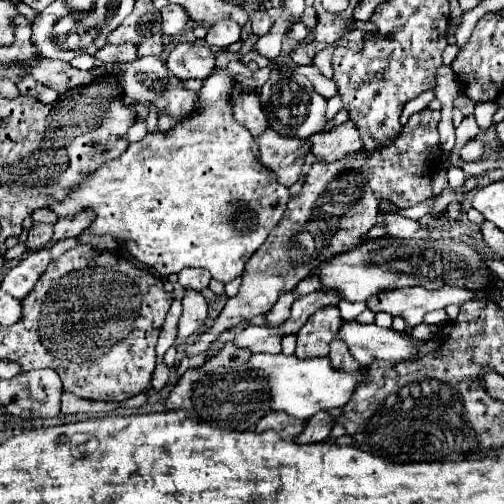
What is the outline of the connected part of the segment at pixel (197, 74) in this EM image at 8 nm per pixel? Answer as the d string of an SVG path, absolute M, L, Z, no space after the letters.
M178 44L166 58L166 66L178 78L204 80L214 72L214 52L202 44Z

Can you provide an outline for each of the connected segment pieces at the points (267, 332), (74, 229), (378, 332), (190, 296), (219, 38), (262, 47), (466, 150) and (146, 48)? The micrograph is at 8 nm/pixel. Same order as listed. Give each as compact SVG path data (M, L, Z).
M248 326L246 330L234 334L234 344L240 348L246 348L250 352L268 352L268 354L278 354L280 352L280 338L284 334L278 328L270 326Z
M80 212L80 214L70 216L70 218L60 218L54 224L52 242L60 242L60 240L66 240L66 238L78 236L82 230L86 230L86 226L92 222L92 218L94 218L92 212Z
M344 322L338 332L340 340L348 346L360 366L370 366L372 360L402 362L416 358L416 346L392 328L378 328L376 324Z
M186 290L186 296L182 298L182 306L184 312L178 322L178 336L174 340L174 348L180 348L186 340L196 336L206 320L206 300L200 292Z
M220 20L216 22L208 34L206 34L206 42L212 46L212 48L226 48L230 46L232 42L238 42L240 40L240 24L238 22L232 22L232 20Z
M280 14L276 16L272 30L264 36L260 36L256 40L256 44L252 44L252 50L262 54L264 58L268 58L270 62L280 54L280 44L282 44L282 36L284 36L284 26L286 26L286 16Z
M470 140L464 148L462 148L462 160L464 162L476 162L480 160L484 154L484 144L480 140Z
M156 34L146 38L144 42L138 44L138 54L140 56L160 56L164 50L164 34Z

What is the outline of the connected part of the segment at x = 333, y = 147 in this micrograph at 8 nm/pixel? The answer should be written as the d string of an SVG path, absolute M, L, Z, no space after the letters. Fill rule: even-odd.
M352 122L334 126L328 132L312 134L308 140L312 142L310 152L318 162L336 162L336 158L344 158L344 154L360 150L360 134Z

